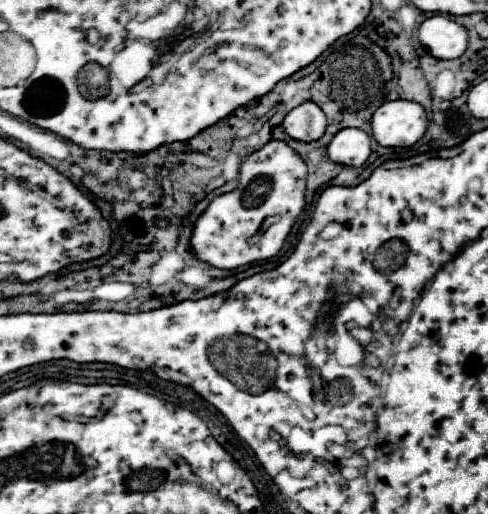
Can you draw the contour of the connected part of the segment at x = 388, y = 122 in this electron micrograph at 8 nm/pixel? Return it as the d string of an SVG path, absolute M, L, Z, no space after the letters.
M409 100L381 104L371 120L373 138L381 146L407 148L413 146L427 130L425 110Z

